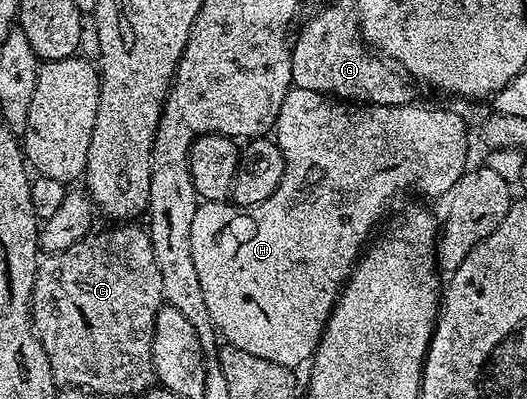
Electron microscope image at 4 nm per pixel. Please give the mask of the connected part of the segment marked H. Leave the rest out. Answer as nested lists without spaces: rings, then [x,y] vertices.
[[[291,86],[278,110],[276,124],[276,142],[278,148],[284,153],[284,177],[280,181],[276,193],[272,193],[272,197],[268,197],[268,201],[248,208],[239,207],[230,201],[224,203],[199,202],[196,217],[192,217],[192,261],[196,261],[196,273],[200,276],[200,289],[204,289],[204,301],[208,305],[208,313],[212,313],[212,321],[219,336],[229,346],[244,349],[244,353],[252,353],[256,357],[264,357],[276,365],[298,369],[303,362],[303,366],[313,356],[314,350],[318,348],[322,330],[326,327],[330,316],[330,310],[333,309],[334,302],[338,299],[338,292],[342,290],[342,284],[349,279],[350,272],[358,262],[358,256],[363,250],[364,244],[371,238],[370,230],[377,225],[378,218],[385,213],[390,198],[397,191],[404,190],[405,187],[423,186],[424,194],[442,195],[442,197],[449,196],[450,192],[454,190],[459,177],[468,170],[468,162],[466,163],[468,129],[466,133],[465,121],[454,111],[441,111],[438,107],[408,106],[355,105],[353,102],[322,94],[321,91]]]

